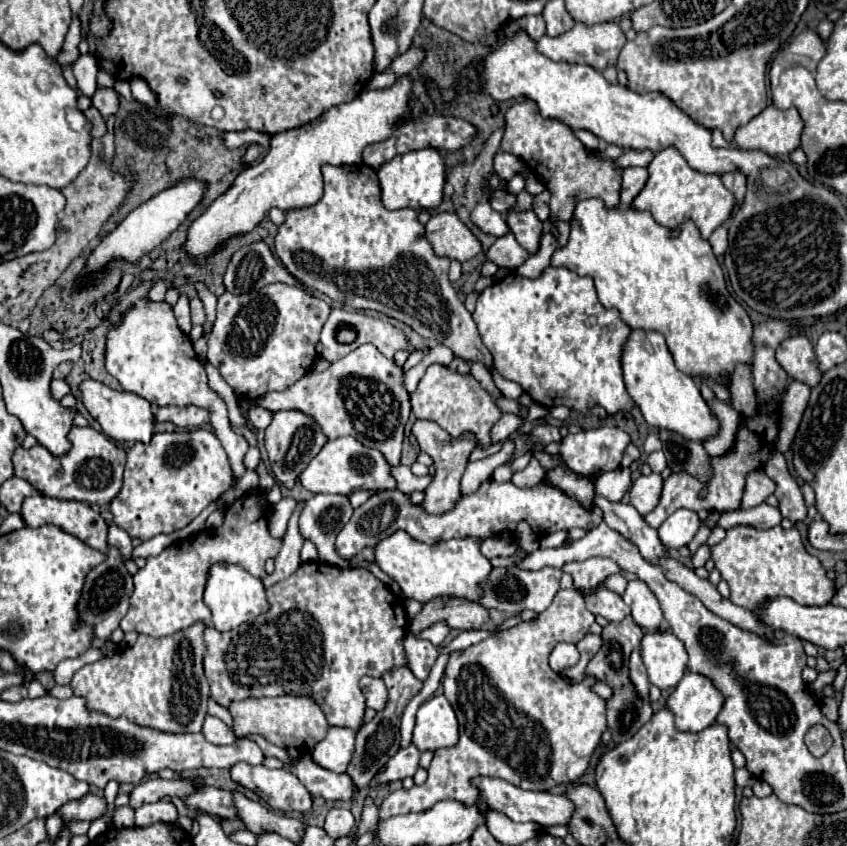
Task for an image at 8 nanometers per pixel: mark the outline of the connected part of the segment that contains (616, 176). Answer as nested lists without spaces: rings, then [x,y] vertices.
[[[522,100],[510,106],[504,114],[506,130],[500,144],[502,152],[510,152],[526,162],[534,174],[538,174],[552,194],[550,218],[568,222],[574,218],[574,208],[578,200],[598,198],[606,208],[616,208],[620,204],[620,176],[622,170],[614,168],[612,160],[602,160],[598,152],[590,152],[568,128],[566,124],[542,118],[538,106],[532,100]]]

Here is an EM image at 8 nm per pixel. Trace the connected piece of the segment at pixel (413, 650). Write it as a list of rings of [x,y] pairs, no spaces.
[[[408,632],[404,638],[404,650],[408,652],[408,668],[418,680],[426,680],[438,658],[438,648],[428,644],[428,640],[416,640],[412,632]]]

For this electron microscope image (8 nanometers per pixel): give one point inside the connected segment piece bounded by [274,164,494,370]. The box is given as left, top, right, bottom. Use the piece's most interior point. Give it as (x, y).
(348, 246)

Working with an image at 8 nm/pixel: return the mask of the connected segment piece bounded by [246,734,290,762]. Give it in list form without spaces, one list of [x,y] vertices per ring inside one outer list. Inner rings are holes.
[[[250,734],[250,736],[246,736],[246,738],[254,740],[254,742],[262,748],[262,752],[264,752],[266,756],[276,756],[276,758],[278,758],[278,760],[282,760],[282,762],[288,762],[288,760],[290,760],[290,756],[288,756],[282,748],[278,748],[278,746],[270,744],[264,736],[260,736],[260,734]]]

